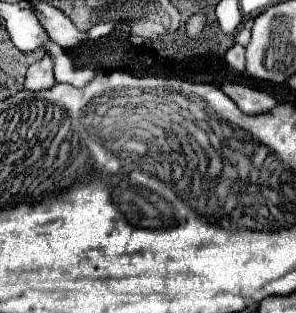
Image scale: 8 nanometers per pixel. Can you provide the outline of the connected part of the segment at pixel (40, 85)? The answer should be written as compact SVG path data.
M46 55L40 61L32 63L28 67L26 73L26 81L24 81L24 89L28 91L44 91L48 87L52 87L54 81L54 73L52 73L52 59Z

